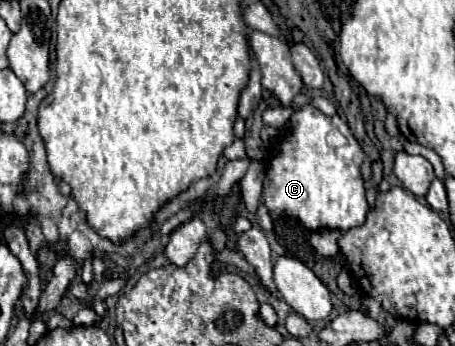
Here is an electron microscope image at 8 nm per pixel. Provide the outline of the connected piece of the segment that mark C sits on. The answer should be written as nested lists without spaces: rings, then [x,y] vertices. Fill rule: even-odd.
[[[303,105],[291,117],[291,135],[279,143],[279,155],[269,163],[267,179],[263,185],[261,201],[273,213],[285,213],[297,217],[307,229],[339,229],[347,231],[363,225],[365,213],[369,209],[363,189],[361,163],[363,149],[355,141],[347,123],[339,117],[327,117],[313,105]],[[331,129],[337,129],[347,143],[341,147],[331,147],[327,135]]]

